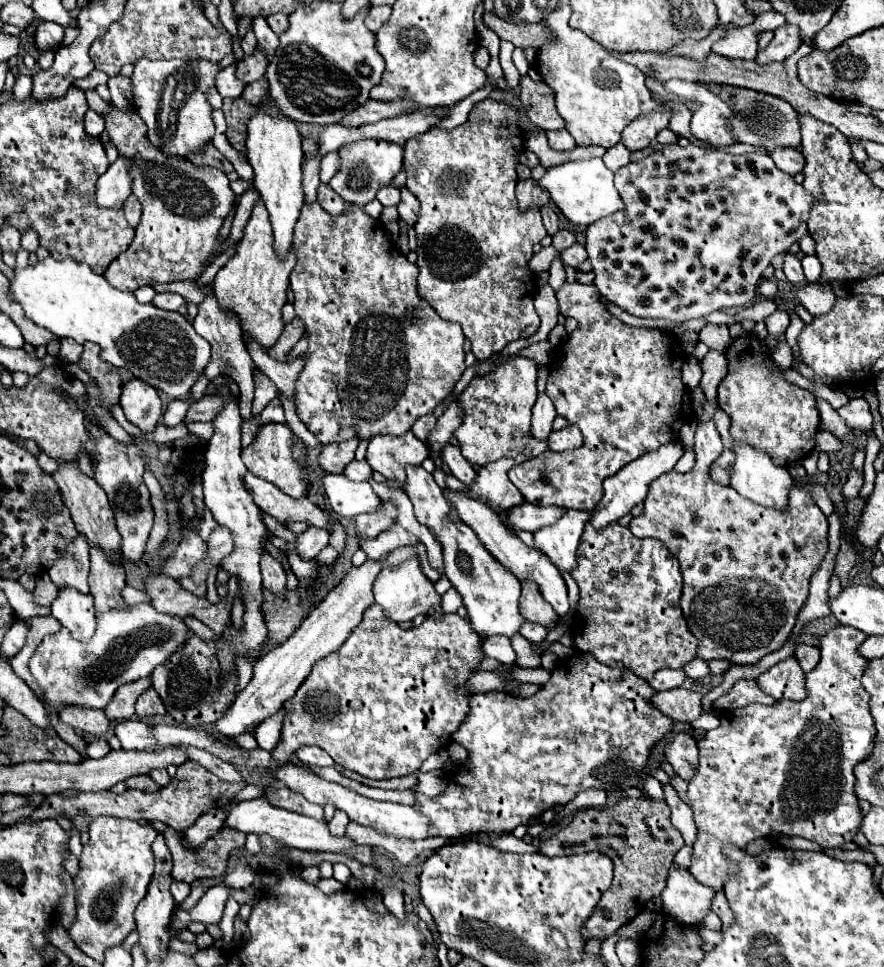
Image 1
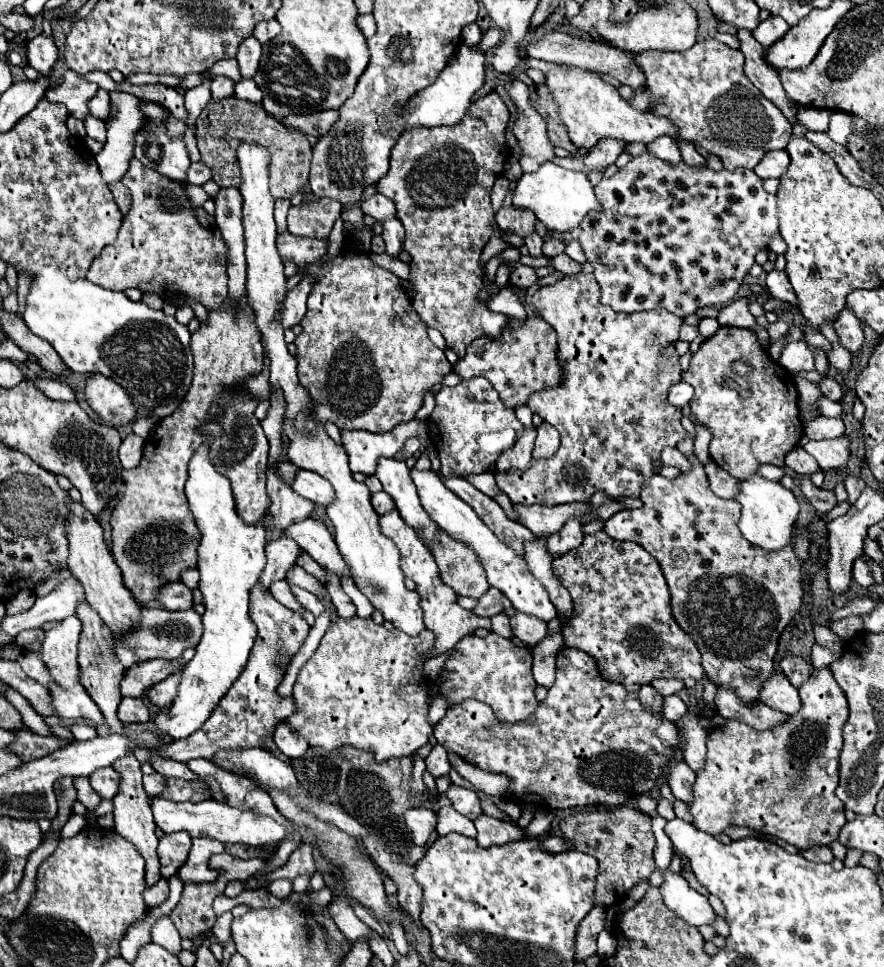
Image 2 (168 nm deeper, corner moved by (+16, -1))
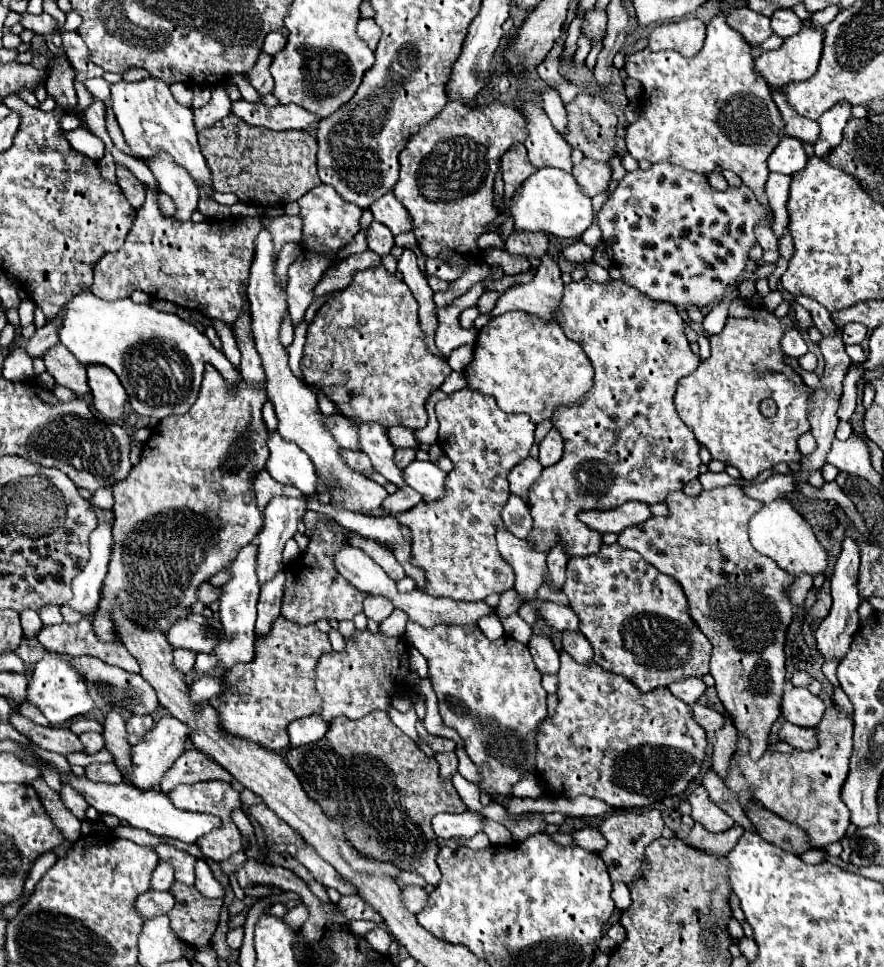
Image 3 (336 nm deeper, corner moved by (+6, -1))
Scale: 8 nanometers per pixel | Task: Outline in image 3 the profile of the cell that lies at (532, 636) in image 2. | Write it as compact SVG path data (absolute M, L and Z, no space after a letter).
M532 636L528 648L534 658L536 670L540 674L558 674L558 668L560 668L558 650L552 646L550 640L546 640L544 636Z

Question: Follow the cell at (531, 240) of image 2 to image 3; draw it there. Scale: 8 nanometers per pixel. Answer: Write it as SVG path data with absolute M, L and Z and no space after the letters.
M546 254L542 256L542 266L538 268L538 274L532 278L532 282L508 288L508 292L498 298L491 316L496 318L512 310L522 310L540 318L542 322L556 322L554 312L560 308L562 294L564 282L560 278L560 268L550 258L550 254Z

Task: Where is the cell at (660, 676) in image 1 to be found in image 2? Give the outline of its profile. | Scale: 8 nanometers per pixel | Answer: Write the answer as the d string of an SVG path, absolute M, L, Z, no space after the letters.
M658 678L658 680L652 680L652 686L662 694L662 696L668 696L668 694L676 694L678 690L684 688L682 680L664 680L664 678Z

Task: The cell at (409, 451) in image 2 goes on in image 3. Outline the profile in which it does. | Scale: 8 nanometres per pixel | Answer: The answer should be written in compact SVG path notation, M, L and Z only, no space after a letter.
M408 448L408 450L396 450L394 462L402 470L402 468L406 468L406 464L410 464L414 460L414 456L416 456L416 450L412 450L412 448Z

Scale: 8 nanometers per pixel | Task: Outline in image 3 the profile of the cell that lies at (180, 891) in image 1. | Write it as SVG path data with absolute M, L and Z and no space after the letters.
M148 890L142 896L138 896L138 900L134 902L134 908L142 916L144 922L160 914L168 914L172 906L174 906L174 896L170 896L170 892L150 892Z

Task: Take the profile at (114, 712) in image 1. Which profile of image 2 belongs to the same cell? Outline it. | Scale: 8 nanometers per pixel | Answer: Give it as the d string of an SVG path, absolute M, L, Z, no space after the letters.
M148 660L142 664L132 666L126 670L122 682L120 682L120 694L122 696L142 696L146 688L152 684L164 680L168 674L176 672L184 662L182 660Z

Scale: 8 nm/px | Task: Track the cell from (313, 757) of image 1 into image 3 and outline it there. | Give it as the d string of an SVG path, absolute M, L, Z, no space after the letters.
M306 716L300 720L294 720L288 726L290 732L290 744L302 746L302 744L314 744L318 742L328 730L328 722L322 720L322 716Z

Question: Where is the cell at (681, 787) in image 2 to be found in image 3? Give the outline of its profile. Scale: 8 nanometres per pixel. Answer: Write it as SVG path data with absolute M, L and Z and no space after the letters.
M698 786L694 794L688 798L688 802L692 804L692 820L702 824L708 832L724 832L734 826L734 820L714 802L710 802L704 786Z

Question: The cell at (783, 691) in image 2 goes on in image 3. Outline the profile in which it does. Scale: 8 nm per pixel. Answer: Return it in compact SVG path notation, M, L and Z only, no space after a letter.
M788 688L782 696L782 712L790 724L816 728L824 716L824 710L824 702L802 688Z

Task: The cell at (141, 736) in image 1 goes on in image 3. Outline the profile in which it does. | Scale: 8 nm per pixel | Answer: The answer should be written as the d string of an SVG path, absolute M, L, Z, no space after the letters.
M46 654L34 668L32 674L32 682L28 684L28 692L26 692L26 702L30 702L32 706L36 706L52 726L62 724L70 718L76 718L80 714L88 714L94 708L94 700L90 700L88 696L88 688L86 682L82 680L82 674L74 668L70 668L70 664L66 662L66 656L62 654Z

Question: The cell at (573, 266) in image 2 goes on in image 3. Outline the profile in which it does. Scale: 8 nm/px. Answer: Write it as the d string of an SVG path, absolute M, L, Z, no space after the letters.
M588 262L586 270L588 270L588 278L594 280L594 282L610 282L612 280L610 274L608 274L608 270L602 268L602 266L598 266L598 264L594 264L594 262Z

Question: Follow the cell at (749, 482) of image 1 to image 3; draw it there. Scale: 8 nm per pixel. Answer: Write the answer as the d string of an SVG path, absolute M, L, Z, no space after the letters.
M778 498L760 508L748 522L748 532L756 552L772 558L790 576L798 578L802 574L810 574L812 578L816 578L818 574L822 576L828 574L828 560L824 546L816 540L810 524L792 508L792 504L788 504L788 500Z

